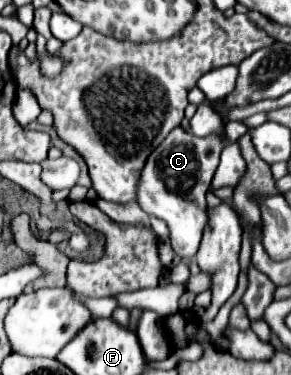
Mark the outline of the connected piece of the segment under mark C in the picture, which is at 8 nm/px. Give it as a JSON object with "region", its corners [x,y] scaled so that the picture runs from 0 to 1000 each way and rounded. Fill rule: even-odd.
{"region":[[[625,339],[584,349],[584,360],[515,408],[467,493],[467,536],[509,573],[564,584],[584,605],[584,648],[612,680],[667,685],[694,637],[708,573],[708,509],[722,504],[729,467],[749,445],[756,408],[777,387],[770,355],[674,365]]]}

